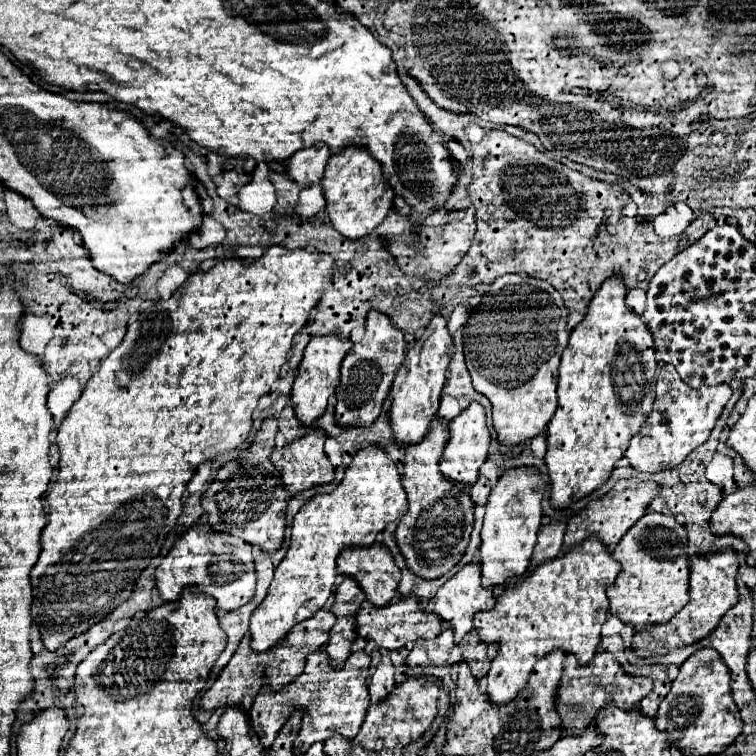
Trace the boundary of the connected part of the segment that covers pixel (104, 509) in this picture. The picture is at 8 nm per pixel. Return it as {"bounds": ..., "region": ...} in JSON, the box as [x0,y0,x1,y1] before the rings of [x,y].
{"bounds":[30,245,334,651],"region":[[[270,245],[260,259],[216,259],[214,267],[200,273],[194,271],[188,275],[186,283],[180,285],[170,299],[154,303],[148,311],[144,311],[138,317],[138,323],[134,321],[128,327],[128,333],[106,359],[102,359],[98,373],[94,373],[82,391],[80,399],[72,405],[66,419],[58,427],[56,443],[60,447],[60,465],[58,465],[58,479],[54,487],[46,495],[46,513],[48,513],[48,525],[42,531],[42,553],[38,563],[34,565],[30,577],[34,587],[34,601],[32,601],[32,617],[34,623],[40,629],[42,643],[56,651],[60,645],[64,645],[74,635],[80,635],[96,621],[104,619],[112,609],[116,609],[120,603],[124,603],[134,585],[136,579],[108,579],[104,583],[62,583],[62,575],[80,575],[80,573],[94,573],[94,571],[142,571],[142,565],[136,565],[134,561],[156,557],[160,553],[162,541],[168,535],[168,531],[176,525],[178,515],[182,513],[182,493],[186,489],[186,483],[192,479],[196,467],[208,459],[214,459],[218,453],[230,451],[238,447],[242,441],[246,441],[248,431],[252,427],[252,413],[258,407],[258,399],[266,393],[270,393],[272,383],[278,379],[282,365],[288,359],[288,353],[292,349],[294,335],[304,327],[304,323],[310,317],[310,311],[316,307],[324,291],[332,285],[332,271],[334,271],[334,259],[330,253],[308,253],[308,249],[288,249],[284,245]]]}

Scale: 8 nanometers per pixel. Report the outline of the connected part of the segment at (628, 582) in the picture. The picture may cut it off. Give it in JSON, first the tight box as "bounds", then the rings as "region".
{"bounds":[606,511,688,627],"region":[[[648,511],[612,549],[612,555],[622,563],[622,571],[616,581],[606,587],[606,593],[610,599],[610,613],[620,621],[632,623],[634,627],[666,623],[688,603],[688,537],[684,525],[672,515]]]}

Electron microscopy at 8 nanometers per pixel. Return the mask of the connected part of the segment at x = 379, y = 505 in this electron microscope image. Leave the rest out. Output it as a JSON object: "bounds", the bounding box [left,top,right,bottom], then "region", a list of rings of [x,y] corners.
{"bounds":[250,445,406,651],"region":[[[380,445],[360,449],[338,487],[332,493],[308,499],[296,513],[288,553],[276,567],[266,599],[250,617],[254,651],[274,647],[294,623],[312,617],[320,607],[324,607],[334,587],[338,553],[348,545],[372,545],[378,533],[390,521],[400,519],[406,509],[406,491],[390,455]]]}

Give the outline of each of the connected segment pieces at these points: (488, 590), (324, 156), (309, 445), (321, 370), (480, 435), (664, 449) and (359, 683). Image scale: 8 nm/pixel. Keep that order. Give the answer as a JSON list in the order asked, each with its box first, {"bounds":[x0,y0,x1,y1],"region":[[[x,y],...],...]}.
[{"bounds":[424,563,496,643],"region":[[[468,563],[440,587],[440,591],[426,603],[424,611],[426,613],[436,613],[440,619],[448,621],[454,629],[454,641],[460,643],[462,637],[472,629],[474,615],[478,611],[492,609],[494,603],[496,601],[494,601],[492,587],[482,587],[482,583],[480,583],[480,563]]]},{"bounds":[288,145,330,187],"region":[[[314,145],[308,149],[300,149],[288,159],[288,175],[296,183],[308,187],[310,183],[318,183],[322,179],[328,159],[330,159],[328,145]]]},{"bounds":[270,429,334,495],"region":[[[314,429],[312,433],[284,445],[282,451],[272,451],[270,461],[280,471],[290,495],[334,479],[334,467],[324,453],[324,441],[326,433],[322,429]]]},{"bounds":[292,335,354,425],"region":[[[322,335],[314,337],[306,349],[304,357],[298,367],[298,375],[292,387],[292,403],[296,409],[296,417],[300,419],[302,425],[312,425],[320,415],[324,415],[328,407],[330,395],[334,395],[338,383],[340,383],[340,363],[346,357],[346,353],[354,347],[350,339],[340,339],[336,335]]]},{"bounds":[440,401,490,485],"region":[[[472,401],[456,419],[450,421],[450,441],[442,453],[440,459],[440,471],[458,483],[474,485],[478,479],[478,469],[488,457],[488,447],[490,447],[490,431],[486,425],[486,413],[484,407],[476,401]]]},{"bounds":[626,363,732,473],"region":[[[664,363],[660,369],[660,379],[656,381],[654,409],[646,417],[646,423],[640,427],[638,435],[632,437],[630,447],[626,451],[630,465],[636,471],[644,473],[654,473],[680,465],[692,449],[696,449],[710,437],[710,431],[714,429],[714,423],[730,397],[732,387],[728,383],[720,383],[716,387],[702,385],[698,389],[692,389],[680,379],[676,367]]]},{"bounds":[250,649,370,755],"region":[[[318,649],[308,655],[306,669],[302,675],[298,675],[292,683],[282,687],[280,691],[272,691],[270,687],[262,687],[262,691],[256,695],[254,705],[250,709],[250,721],[260,737],[260,743],[264,747],[270,747],[290,717],[290,713],[298,709],[306,709],[302,717],[302,731],[298,733],[294,751],[296,755],[302,755],[312,743],[326,741],[328,737],[342,735],[346,739],[354,739],[360,731],[360,725],[366,717],[366,709],[370,705],[368,695],[368,667],[352,667],[346,663],[341,669],[332,669],[330,657],[326,651]]]}]

